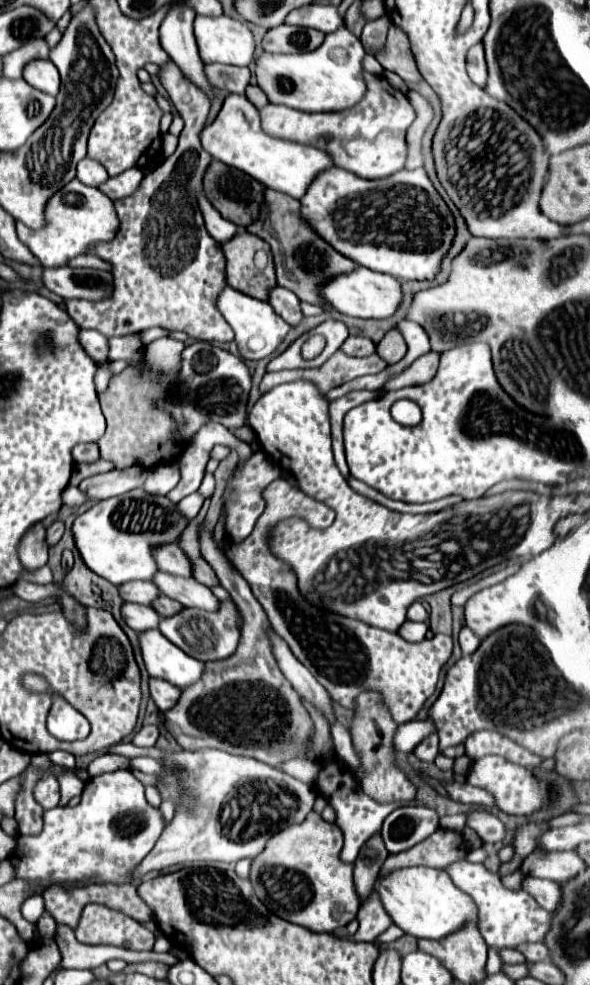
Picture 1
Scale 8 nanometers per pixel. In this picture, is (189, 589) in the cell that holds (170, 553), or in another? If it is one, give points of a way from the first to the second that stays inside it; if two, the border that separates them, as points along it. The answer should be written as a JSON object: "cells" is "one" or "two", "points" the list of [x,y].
{"cells":"two","points":[[160,570],[164,571],[165,573],[170,573],[172,576],[182,578],[194,578]]}

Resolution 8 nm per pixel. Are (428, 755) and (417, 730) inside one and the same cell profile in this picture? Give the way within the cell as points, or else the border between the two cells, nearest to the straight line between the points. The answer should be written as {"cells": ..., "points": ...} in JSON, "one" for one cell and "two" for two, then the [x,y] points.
{"cells":"two","points":[[414,754],[416,748],[424,740],[427,740],[427,737],[430,737],[433,733],[438,734]]}

